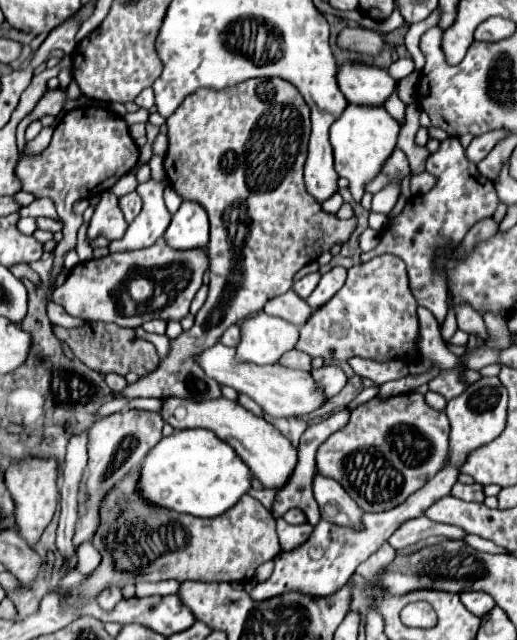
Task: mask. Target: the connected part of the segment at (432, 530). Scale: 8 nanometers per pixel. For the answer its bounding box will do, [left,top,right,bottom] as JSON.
[389,518,467,550]

